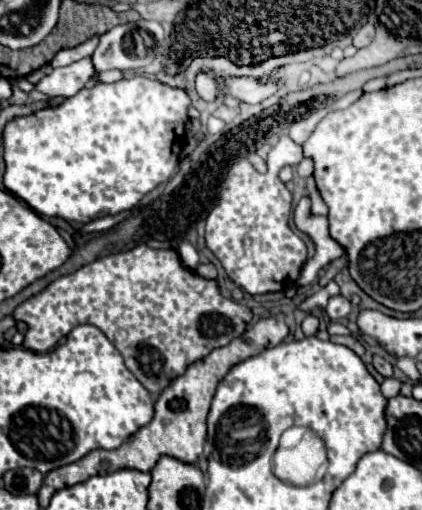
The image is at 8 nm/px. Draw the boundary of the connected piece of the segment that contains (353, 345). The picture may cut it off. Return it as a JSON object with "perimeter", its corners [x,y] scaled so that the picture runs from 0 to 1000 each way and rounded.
{"perimeter":[[[782,659],[782,667],[796,671],[796,675],[810,675],[810,678],[820,678],[820,682],[829,682],[829,686],[844,690],[848,698],[863,694],[863,678],[858,678],[858,675],[848,671],[848,663],[839,663],[839,659]]]}

